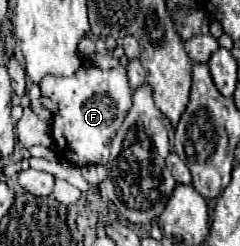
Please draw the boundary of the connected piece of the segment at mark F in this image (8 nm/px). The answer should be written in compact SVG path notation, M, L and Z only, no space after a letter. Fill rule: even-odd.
M84 60L74 76L44 76L40 90L42 96L48 96L58 106L50 124L56 154L76 166L86 166L92 162L108 164L110 142L132 106L132 92L124 66L104 70Z

